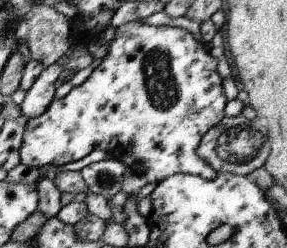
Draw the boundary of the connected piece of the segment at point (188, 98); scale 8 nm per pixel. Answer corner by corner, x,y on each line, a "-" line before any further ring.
130,22
120,27
117,27
117,36
112,40
109,45
109,52
106,57
100,62
97,68
94,68
90,76
81,85
75,86
71,91
61,99
52,99
49,109
45,114
34,119
28,120
26,126
25,139
22,142
20,150
21,163
28,165
28,167
38,167
38,169
53,166
56,167
66,165
71,161
76,161
86,157
88,153
94,151
94,149
105,150
118,159
122,160
126,167
131,170
138,170
146,176
149,181
162,181
169,178
172,174
194,174
195,176
202,176
202,179
206,181
212,181
217,178
217,171
214,171
213,167
205,162
197,154
197,147
201,143
201,138
205,133
214,127
217,123
222,121
224,115
224,107
228,102
223,90
223,77
217,70
219,60
214,58
210,52
208,46
204,42
199,42
192,36
190,31
186,28
172,27
172,26
148,26
141,25
136,22

